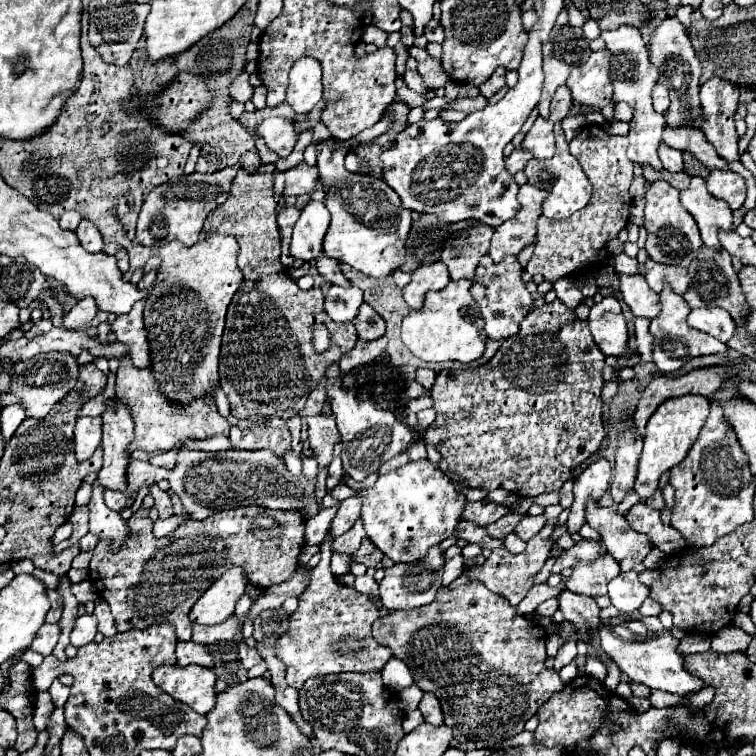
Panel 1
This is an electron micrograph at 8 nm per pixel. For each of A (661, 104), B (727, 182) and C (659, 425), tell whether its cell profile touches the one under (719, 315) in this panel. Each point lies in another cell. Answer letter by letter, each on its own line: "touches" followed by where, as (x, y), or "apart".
A: apart
B: apart
C: apart

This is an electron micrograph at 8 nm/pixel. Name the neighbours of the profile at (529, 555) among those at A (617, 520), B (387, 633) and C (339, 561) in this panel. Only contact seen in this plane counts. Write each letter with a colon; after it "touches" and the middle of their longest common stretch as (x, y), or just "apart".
A: apart
B: touches (489, 589)
C: apart

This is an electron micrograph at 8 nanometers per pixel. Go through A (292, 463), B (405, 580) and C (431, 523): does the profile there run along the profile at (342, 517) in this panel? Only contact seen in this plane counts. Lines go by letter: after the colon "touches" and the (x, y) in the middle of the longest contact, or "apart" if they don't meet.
A: apart
B: apart
C: touches (361, 504)

